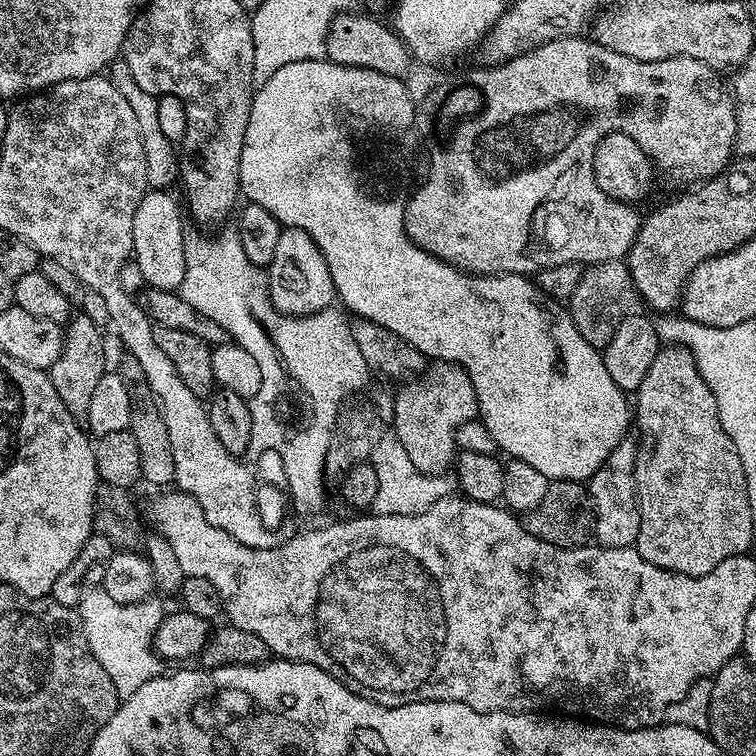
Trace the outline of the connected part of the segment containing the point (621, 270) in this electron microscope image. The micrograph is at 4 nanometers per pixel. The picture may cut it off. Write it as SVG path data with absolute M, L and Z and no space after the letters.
M607 260L597 264L589 264L580 273L578 290L566 301L567 311L572 317L574 326L590 346L597 350L603 348L614 338L614 330L629 315L628 303L634 300L634 289L630 270L624 260Z

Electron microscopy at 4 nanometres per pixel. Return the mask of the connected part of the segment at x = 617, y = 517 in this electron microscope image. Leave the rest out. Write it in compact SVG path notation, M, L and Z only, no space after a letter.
M625 438L606 458L602 468L599 468L592 479L587 481L588 498L592 506L592 531L596 536L595 543L602 548L631 548L638 538L640 529L640 515L638 514L638 502L636 501L636 487L634 486L634 462L636 461L636 444L631 439Z

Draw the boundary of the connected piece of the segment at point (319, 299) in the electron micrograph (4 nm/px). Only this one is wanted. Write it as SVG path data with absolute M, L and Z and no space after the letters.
M281 227L274 258L268 264L266 271L272 305L283 316L309 316L324 308L333 307L337 299L330 266L326 258L322 258L322 250L318 250L314 238L310 238L306 230Z

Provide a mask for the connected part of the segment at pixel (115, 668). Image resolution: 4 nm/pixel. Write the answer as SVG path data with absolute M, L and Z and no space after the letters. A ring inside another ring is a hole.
M93 590L82 598L78 611L90 650L94 658L98 658L102 670L110 674L110 682L114 682L116 693L121 698L134 694L138 686L165 671L165 661L157 654L154 641L166 615L166 608L156 598L139 600L137 604L119 604L103 590Z

